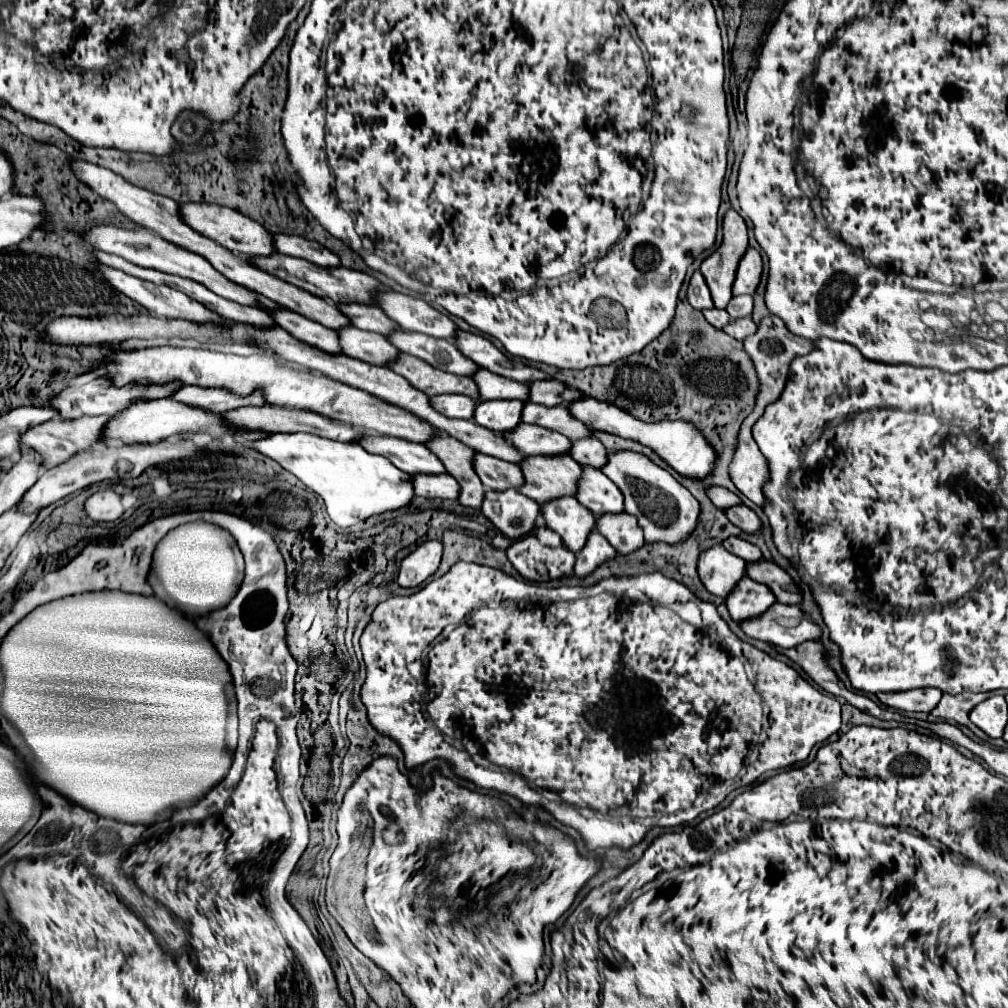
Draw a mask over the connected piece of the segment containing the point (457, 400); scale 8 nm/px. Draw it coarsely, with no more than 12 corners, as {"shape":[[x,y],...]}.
{"shape":[[450,393],[430,397],[438,413],[472,419],[472,397]]}

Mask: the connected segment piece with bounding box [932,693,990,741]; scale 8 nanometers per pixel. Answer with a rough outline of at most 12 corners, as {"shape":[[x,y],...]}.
{"shape":[[990,693],[942,695],[932,715],[972,729],[982,741],[990,741],[972,727],[968,713]]}

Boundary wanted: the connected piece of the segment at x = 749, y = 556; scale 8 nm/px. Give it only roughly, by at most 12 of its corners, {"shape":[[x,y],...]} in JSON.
{"shape":[[740,537],[724,539],[724,549],[744,561],[760,559],[760,549]]}

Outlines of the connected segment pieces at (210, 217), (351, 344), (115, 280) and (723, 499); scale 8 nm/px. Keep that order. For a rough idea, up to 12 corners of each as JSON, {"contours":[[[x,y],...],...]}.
{"contours":[[[180,203],[186,225],[246,257],[272,255],[272,235],[222,205]],[[342,327],[342,353],[386,365],[400,353],[384,335]],[[108,265],[96,269],[118,293],[164,319],[224,321],[172,287]],[[706,487],[706,495],[718,509],[742,503],[732,491]]]}

